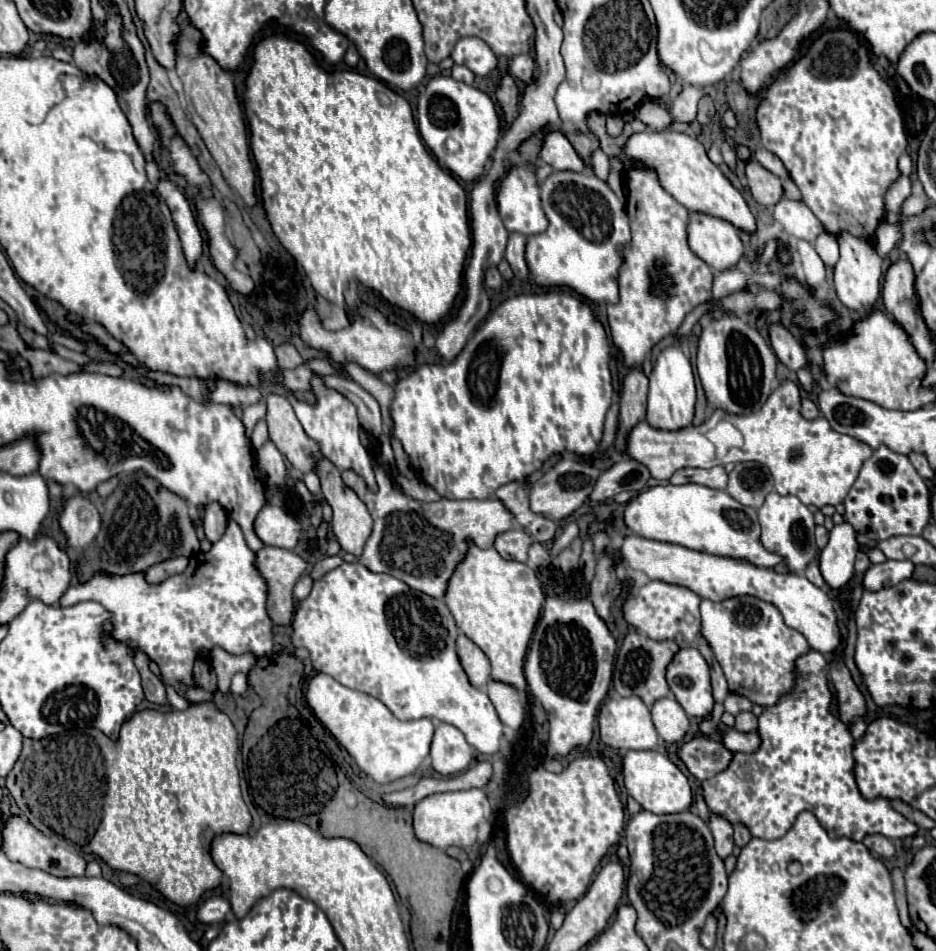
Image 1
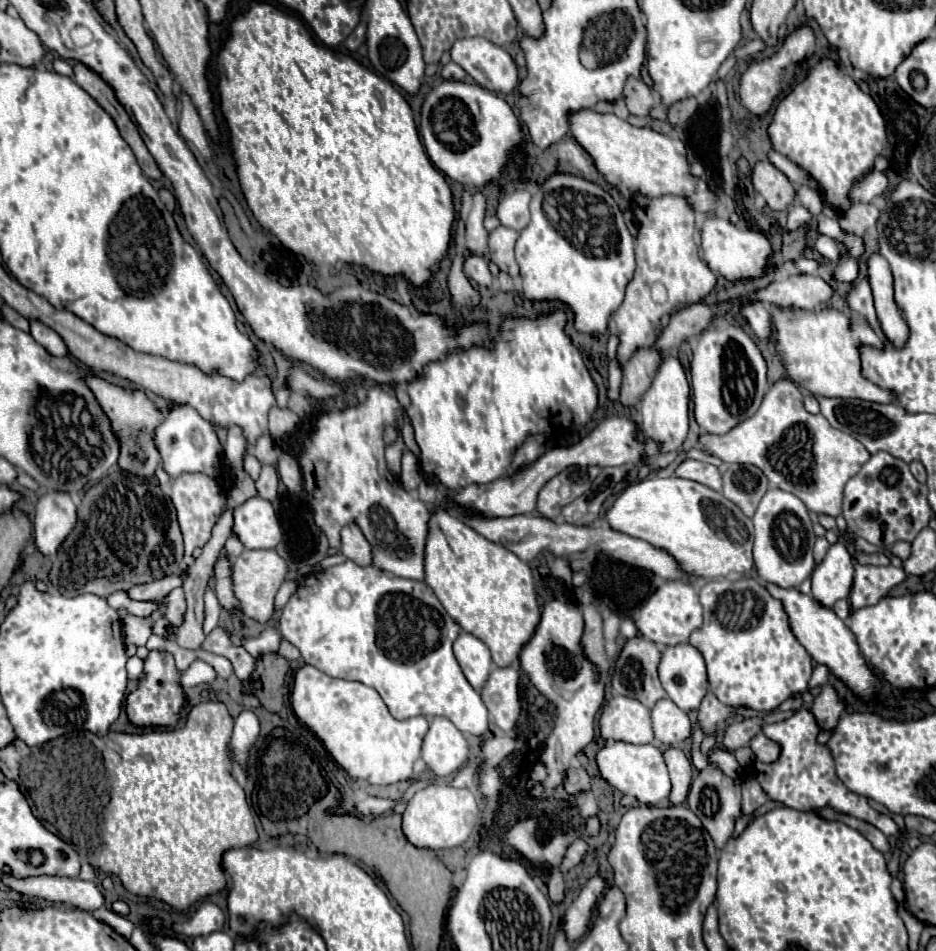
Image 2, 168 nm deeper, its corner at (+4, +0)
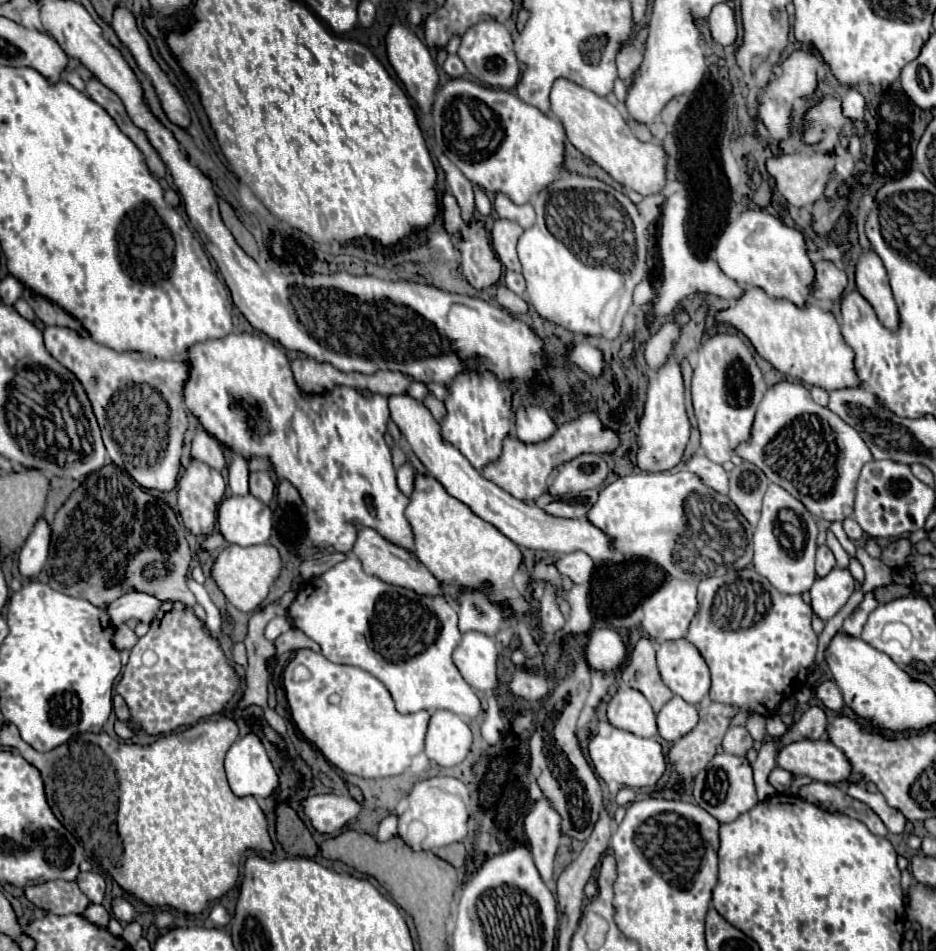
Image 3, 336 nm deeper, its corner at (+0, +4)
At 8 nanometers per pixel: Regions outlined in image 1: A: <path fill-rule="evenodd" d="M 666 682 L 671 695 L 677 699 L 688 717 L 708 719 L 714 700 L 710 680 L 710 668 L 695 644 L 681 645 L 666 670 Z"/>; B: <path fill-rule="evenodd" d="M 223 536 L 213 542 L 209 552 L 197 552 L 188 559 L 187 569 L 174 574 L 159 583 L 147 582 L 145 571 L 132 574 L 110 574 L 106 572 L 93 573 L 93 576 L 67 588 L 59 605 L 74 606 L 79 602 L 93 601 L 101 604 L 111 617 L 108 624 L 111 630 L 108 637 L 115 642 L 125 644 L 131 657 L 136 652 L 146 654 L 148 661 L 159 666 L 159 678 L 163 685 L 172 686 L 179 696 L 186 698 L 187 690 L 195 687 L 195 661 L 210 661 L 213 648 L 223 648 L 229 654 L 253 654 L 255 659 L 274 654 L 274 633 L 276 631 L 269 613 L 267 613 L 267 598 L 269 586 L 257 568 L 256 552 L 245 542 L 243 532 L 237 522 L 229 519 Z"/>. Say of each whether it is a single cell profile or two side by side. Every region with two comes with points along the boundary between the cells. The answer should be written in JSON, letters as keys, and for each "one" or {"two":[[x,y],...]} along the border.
{"A":"one","B":"one"}

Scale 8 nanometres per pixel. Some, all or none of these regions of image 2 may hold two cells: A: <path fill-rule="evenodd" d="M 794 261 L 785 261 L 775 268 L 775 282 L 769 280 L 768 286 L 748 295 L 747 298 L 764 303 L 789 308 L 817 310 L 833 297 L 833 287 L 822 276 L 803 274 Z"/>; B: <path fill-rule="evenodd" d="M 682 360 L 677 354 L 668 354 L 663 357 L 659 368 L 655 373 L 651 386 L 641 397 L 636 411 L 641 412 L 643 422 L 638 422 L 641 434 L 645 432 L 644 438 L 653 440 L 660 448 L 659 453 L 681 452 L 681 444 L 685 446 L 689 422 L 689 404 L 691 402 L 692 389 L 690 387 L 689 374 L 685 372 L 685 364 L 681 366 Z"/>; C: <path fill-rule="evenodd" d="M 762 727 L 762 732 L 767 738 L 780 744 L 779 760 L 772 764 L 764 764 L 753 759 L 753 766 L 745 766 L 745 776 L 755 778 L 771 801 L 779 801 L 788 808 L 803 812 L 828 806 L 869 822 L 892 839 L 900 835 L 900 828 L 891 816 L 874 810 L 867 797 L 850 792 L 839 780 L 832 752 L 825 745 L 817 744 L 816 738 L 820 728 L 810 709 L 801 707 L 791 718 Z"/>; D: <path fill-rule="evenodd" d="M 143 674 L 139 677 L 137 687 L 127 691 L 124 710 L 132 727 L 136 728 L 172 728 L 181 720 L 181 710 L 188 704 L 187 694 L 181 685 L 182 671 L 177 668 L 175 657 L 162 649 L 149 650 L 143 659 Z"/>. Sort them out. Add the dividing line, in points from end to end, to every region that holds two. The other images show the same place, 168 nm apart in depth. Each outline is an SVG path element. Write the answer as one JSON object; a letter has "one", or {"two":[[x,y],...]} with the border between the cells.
{"A":"one","B":"one","C":"one","D":"one"}

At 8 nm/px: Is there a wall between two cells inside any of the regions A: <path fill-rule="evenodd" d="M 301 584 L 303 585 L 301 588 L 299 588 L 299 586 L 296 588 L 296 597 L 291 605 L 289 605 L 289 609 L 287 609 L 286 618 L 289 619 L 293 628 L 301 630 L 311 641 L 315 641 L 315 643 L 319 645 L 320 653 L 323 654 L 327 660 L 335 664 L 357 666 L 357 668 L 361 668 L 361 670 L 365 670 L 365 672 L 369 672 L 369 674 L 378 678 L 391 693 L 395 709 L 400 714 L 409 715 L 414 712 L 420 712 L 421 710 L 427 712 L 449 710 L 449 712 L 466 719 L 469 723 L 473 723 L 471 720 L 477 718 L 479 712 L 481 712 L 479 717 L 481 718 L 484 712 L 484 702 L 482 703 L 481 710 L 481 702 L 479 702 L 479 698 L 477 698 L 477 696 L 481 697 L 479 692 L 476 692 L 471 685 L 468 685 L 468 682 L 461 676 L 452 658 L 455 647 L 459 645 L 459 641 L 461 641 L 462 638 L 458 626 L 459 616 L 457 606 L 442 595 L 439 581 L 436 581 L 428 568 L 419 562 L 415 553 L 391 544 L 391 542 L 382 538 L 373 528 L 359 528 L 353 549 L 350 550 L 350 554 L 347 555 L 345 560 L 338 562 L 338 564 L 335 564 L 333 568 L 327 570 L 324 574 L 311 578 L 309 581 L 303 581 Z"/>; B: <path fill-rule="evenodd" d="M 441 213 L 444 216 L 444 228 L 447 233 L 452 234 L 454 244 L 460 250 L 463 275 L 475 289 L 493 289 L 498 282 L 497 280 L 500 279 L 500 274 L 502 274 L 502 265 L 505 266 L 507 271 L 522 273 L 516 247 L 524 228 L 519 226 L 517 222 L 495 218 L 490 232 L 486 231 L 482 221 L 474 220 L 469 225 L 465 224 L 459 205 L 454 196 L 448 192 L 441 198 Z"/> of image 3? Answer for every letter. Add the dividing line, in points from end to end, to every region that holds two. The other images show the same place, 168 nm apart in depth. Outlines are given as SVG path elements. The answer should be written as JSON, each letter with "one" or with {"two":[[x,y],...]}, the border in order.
{"A":{"two":[[350,554],[360,562],[366,573],[418,593],[441,595]]},"B":{"two":[[489,232],[488,240],[492,252],[502,264]]}}

